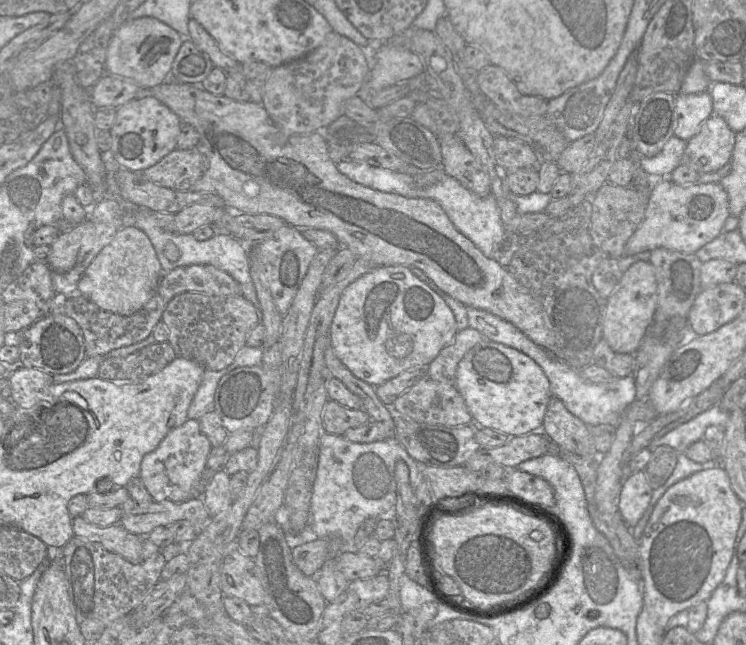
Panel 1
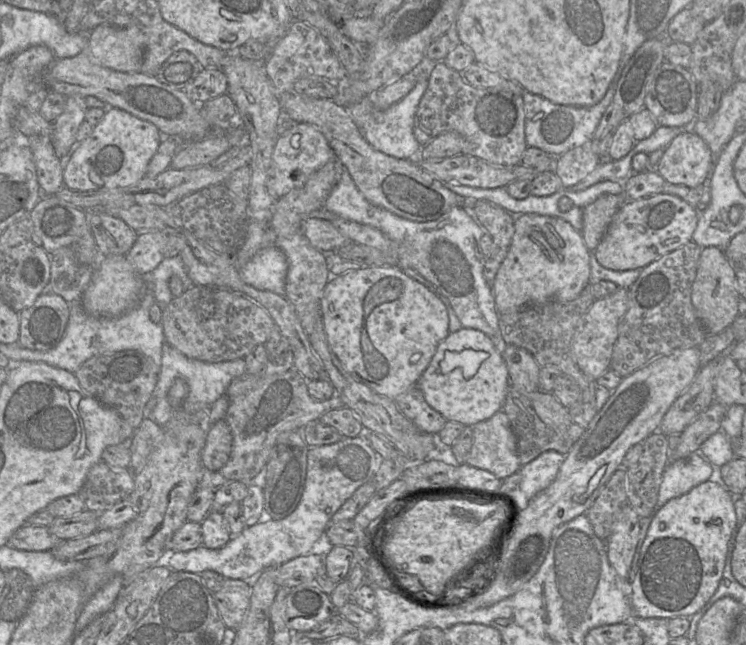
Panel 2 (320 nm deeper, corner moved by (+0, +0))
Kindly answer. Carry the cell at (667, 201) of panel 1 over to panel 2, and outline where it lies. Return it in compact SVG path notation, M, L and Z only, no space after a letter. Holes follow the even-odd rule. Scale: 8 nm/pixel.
M655 194L627 201L615 214L593 254L604 268L614 271L643 269L664 255L692 241L699 212L670 194Z

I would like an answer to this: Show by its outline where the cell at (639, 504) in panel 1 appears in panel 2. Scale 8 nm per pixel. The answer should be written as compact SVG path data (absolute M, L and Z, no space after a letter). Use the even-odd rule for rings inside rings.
M627 503L613 523L607 541L607 555L611 566L622 581L629 581L629 572L639 540L641 518Z

